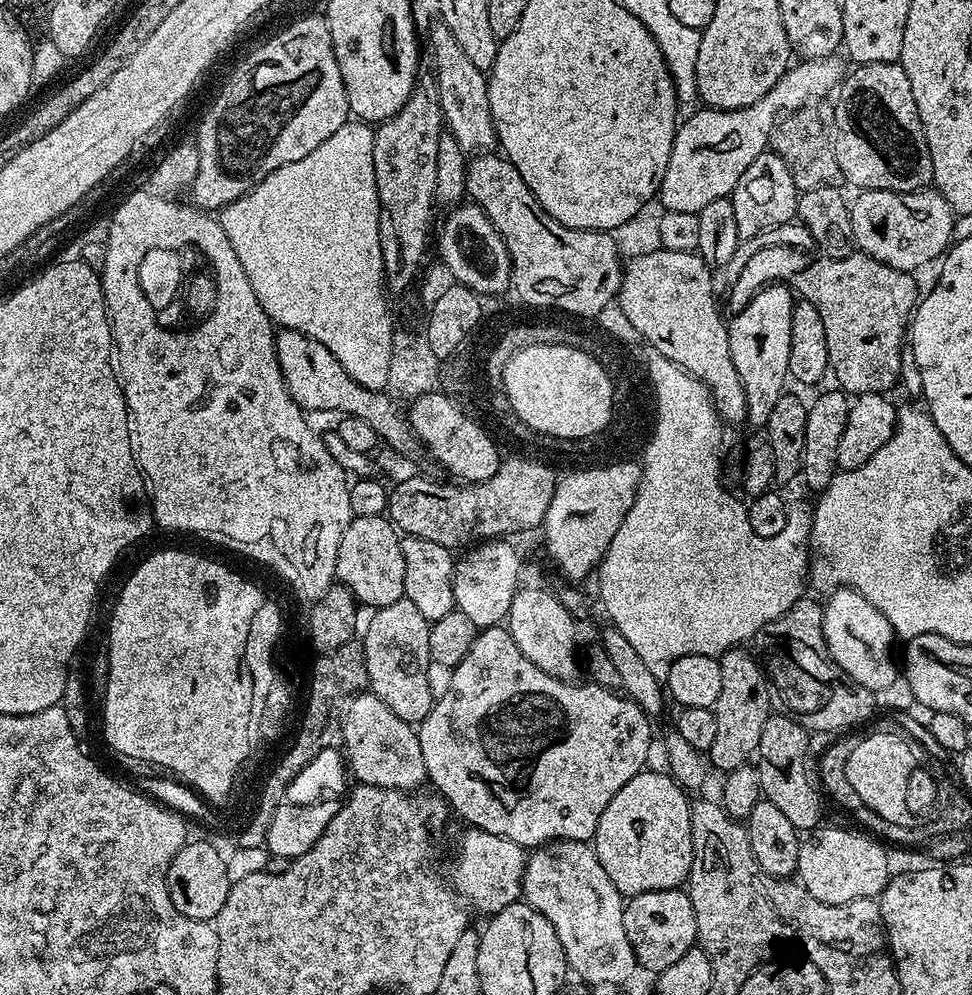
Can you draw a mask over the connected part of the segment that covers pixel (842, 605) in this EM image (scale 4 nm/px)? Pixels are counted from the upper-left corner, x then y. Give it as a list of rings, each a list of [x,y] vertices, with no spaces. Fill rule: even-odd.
[[[839,587],[831,593],[822,615],[822,635],[827,655],[855,684],[861,684],[871,692],[882,690],[894,682],[898,674],[898,660],[892,657],[894,633],[890,622],[862,594],[853,588]]]

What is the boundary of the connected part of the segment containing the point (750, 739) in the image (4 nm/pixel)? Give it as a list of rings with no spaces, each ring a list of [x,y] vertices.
[[[737,646],[719,657],[722,666],[722,694],[718,694],[714,709],[718,718],[718,734],[714,737],[714,746],[710,746],[706,756],[711,767],[721,768],[721,773],[724,774],[749,763],[757,755],[762,726],[766,726],[768,717],[774,712],[774,692],[769,677],[761,661],[746,649],[747,647]]]

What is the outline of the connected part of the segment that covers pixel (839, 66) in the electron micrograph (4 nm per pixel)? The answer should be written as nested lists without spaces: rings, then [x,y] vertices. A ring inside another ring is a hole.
[[[833,54],[817,60],[801,59],[799,62],[793,63],[785,72],[784,77],[762,99],[745,108],[726,110],[725,108],[700,106],[695,109],[697,112],[693,116],[688,116],[685,120],[683,117],[676,129],[676,137],[670,150],[670,162],[666,162],[666,174],[660,183],[658,201],[660,200],[661,205],[659,207],[665,212],[686,210],[698,213],[702,210],[702,206],[714,202],[714,198],[731,197],[734,186],[738,186],[738,178],[742,178],[742,174],[746,174],[746,166],[750,166],[750,162],[754,162],[754,158],[761,156],[769,147],[778,117],[805,104],[811,104],[827,97],[824,96],[827,92],[835,93],[837,91],[838,85],[846,75],[845,61],[843,59],[840,61],[840,58],[839,55]]]

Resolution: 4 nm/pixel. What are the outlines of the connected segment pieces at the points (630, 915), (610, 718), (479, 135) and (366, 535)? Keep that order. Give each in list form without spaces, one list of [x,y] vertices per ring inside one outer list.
[[[680,888],[650,890],[646,894],[631,897],[624,906],[624,925],[626,926],[626,936],[630,938],[630,944],[636,955],[637,965],[641,969],[649,968],[652,974],[659,974],[662,970],[666,970],[666,966],[678,962],[678,958],[682,958],[682,954],[686,954],[698,944],[696,939],[698,922],[694,918],[694,906],[690,902],[687,891]]]
[[[485,627],[477,631],[476,640],[470,646],[466,658],[458,662],[456,668],[451,669],[448,680],[448,689],[435,697],[430,714],[421,720],[418,725],[418,735],[422,746],[422,758],[426,762],[428,771],[427,779],[437,793],[443,796],[449,809],[456,812],[465,820],[465,825],[480,828],[483,832],[498,834],[515,844],[521,844],[526,850],[535,850],[545,844],[551,844],[554,840],[582,840],[591,841],[596,834],[596,827],[614,794],[630,782],[639,772],[645,771],[648,760],[648,751],[652,748],[652,724],[649,716],[640,709],[635,701],[619,691],[604,688],[595,682],[580,684],[581,682],[569,682],[559,680],[534,666],[522,650],[514,642],[514,638],[508,633],[507,627]]]
[[[436,18],[428,32],[428,38],[432,42],[432,52],[436,55],[436,93],[440,95],[440,109],[444,115],[446,131],[454,136],[458,146],[466,154],[483,154],[495,149],[496,127],[490,114],[488,76],[478,70],[474,62],[470,62],[470,57],[462,51],[462,46],[458,46],[454,34],[450,34],[443,19]]]
[[[387,515],[352,517],[350,526],[346,526],[346,530],[342,534],[342,542],[338,542],[336,580],[345,584],[361,605],[369,604],[369,609],[372,610],[382,606],[390,606],[390,602],[405,599],[406,558],[402,558],[402,536]]]

